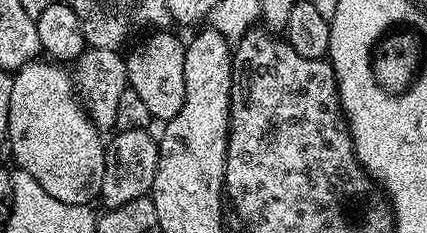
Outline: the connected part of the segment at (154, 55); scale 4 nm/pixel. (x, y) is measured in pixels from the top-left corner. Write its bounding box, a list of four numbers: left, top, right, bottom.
[126,30,185,122]

